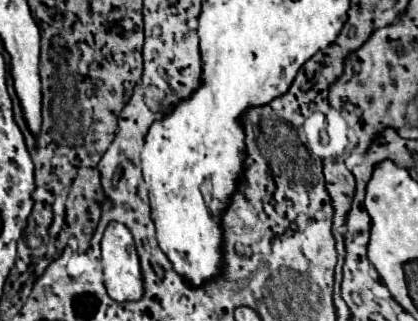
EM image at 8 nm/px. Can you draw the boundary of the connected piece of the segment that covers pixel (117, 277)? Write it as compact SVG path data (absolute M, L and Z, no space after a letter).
M109 223L101 239L105 289L115 301L135 301L143 295L143 277L131 231L123 223Z

